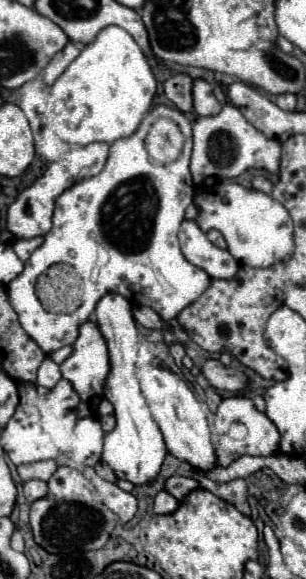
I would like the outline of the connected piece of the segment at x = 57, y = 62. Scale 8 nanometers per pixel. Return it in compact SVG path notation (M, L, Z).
M67 43L65 49L59 51L59 53L51 59L51 63L47 65L47 69L45 69L45 73L43 73L45 83L47 83L47 85L53 85L55 79L69 67L69 63L71 63L77 55L79 55L79 49L77 49L73 43Z

